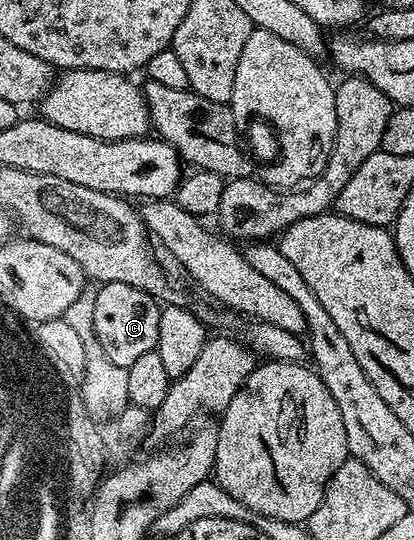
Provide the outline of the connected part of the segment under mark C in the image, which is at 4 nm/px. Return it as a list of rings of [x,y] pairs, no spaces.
[[[104,282],[94,291],[95,303],[93,304],[93,328],[97,344],[101,344],[101,352],[113,360],[113,364],[129,367],[145,352],[153,352],[157,344],[157,324],[159,323],[160,303],[151,294],[141,288],[133,288],[133,284],[117,284]]]

